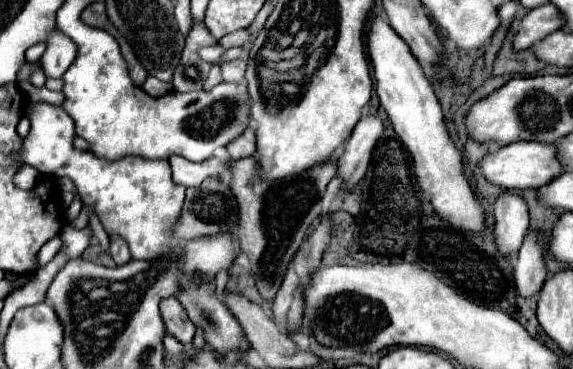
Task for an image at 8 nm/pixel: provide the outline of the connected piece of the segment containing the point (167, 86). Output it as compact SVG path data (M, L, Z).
M149 76L147 82L143 84L143 90L145 90L150 96L161 97L170 91L173 91L173 87L171 82L161 82L159 78Z

